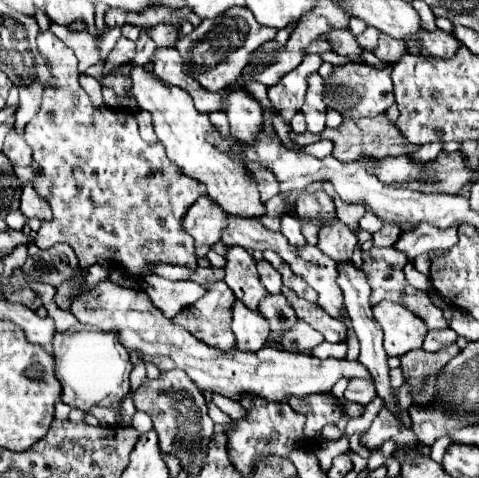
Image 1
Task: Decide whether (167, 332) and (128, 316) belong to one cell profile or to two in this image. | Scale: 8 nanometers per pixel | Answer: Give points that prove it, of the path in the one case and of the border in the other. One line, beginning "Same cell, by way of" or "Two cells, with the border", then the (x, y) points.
Same cell, by way of (147, 326)

